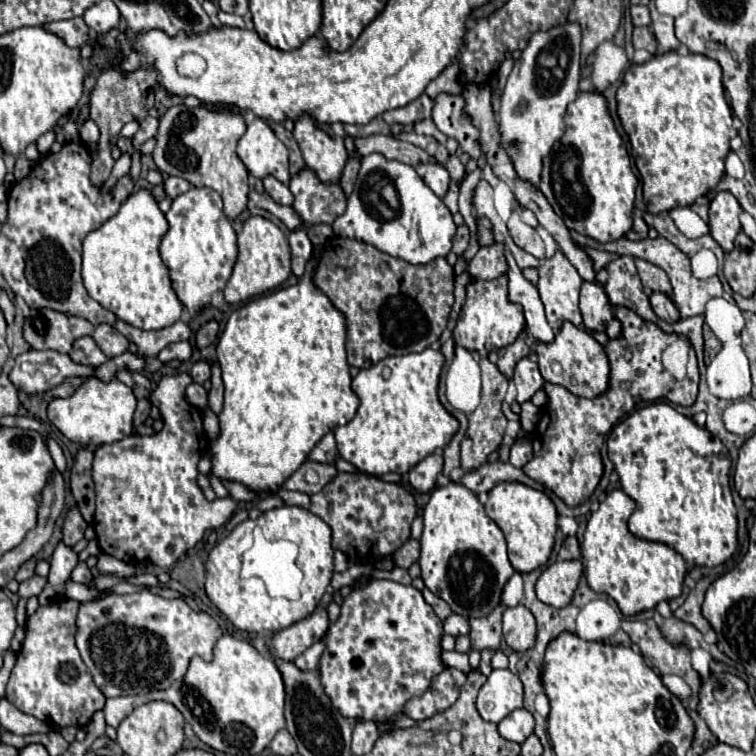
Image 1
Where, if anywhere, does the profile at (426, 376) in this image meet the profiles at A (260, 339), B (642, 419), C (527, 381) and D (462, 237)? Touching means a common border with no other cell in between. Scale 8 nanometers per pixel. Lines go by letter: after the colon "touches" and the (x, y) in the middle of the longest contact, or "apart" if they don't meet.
A: touches (356, 408)
B: apart
C: apart
D: apart

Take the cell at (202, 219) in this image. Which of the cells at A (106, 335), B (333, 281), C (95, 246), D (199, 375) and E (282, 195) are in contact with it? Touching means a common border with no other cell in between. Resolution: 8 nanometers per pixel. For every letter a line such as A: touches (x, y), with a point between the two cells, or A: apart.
A: apart
B: apart
C: touches (166, 264)
D: apart
E: apart

